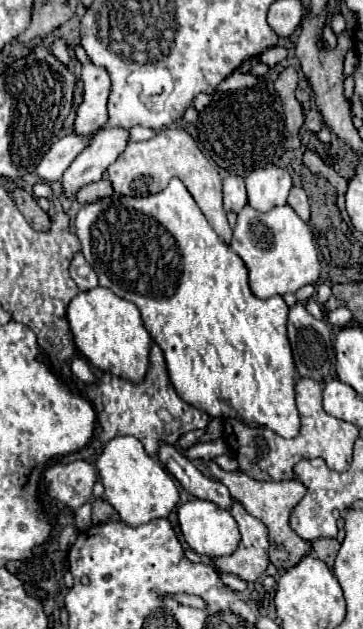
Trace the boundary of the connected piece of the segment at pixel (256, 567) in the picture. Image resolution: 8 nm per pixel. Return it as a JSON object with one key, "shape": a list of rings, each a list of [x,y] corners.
{"shape":[[[236,503],[228,509],[236,519],[242,539],[238,549],[228,557],[216,557],[214,565],[218,571],[238,575],[244,581],[256,581],[268,567],[270,539],[265,525],[252,515],[236,515]]]}

